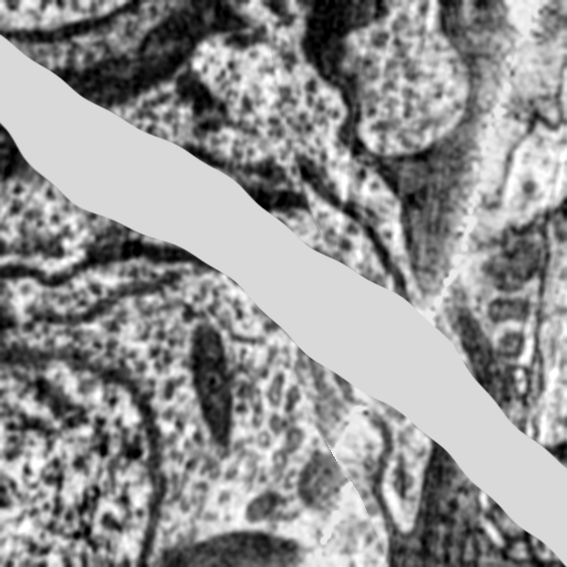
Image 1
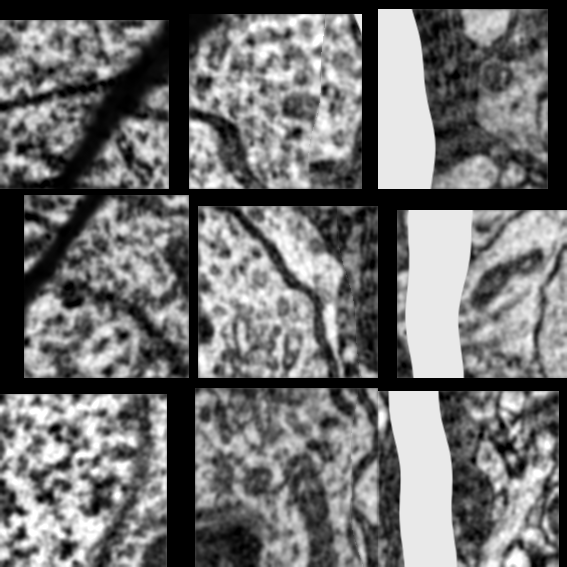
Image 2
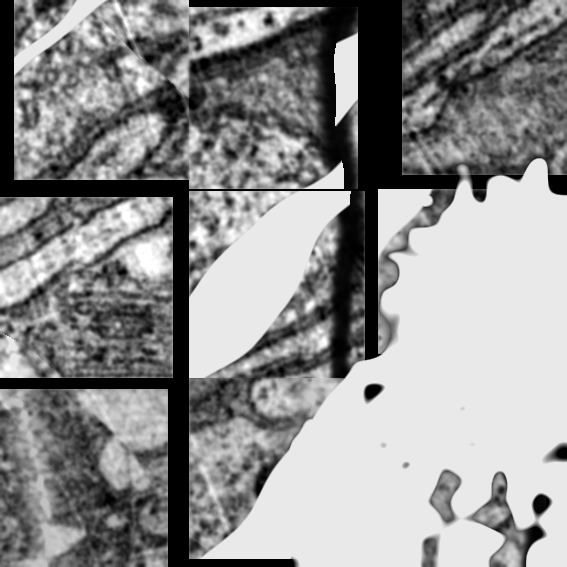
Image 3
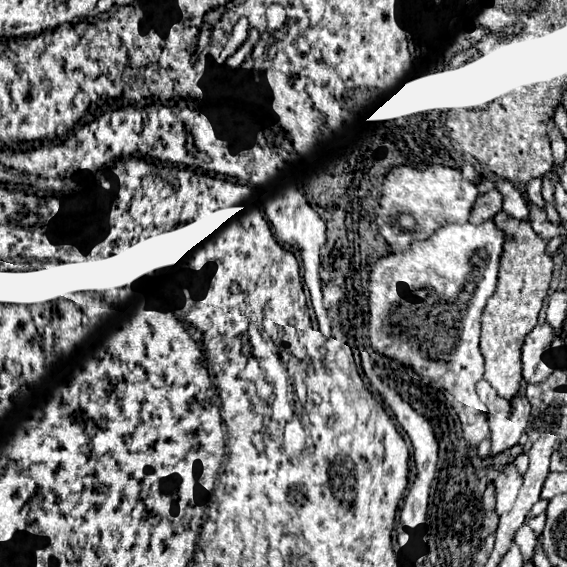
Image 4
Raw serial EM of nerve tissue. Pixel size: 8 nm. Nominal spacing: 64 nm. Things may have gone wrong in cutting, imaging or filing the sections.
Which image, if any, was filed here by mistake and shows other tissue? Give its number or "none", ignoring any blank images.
3

